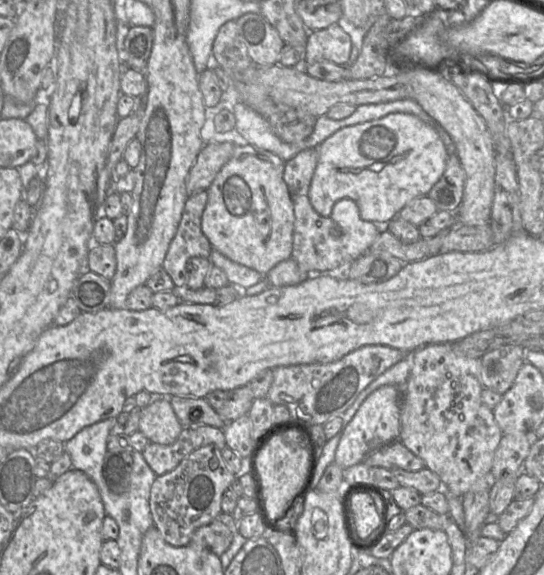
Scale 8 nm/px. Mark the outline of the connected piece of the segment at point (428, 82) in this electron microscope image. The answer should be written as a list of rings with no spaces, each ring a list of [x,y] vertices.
[[[420,68],[405,74],[413,88],[413,100],[449,134],[465,171],[464,192],[457,210],[457,222],[468,226],[488,224],[494,197],[496,168],[495,150],[484,120],[447,76]]]

